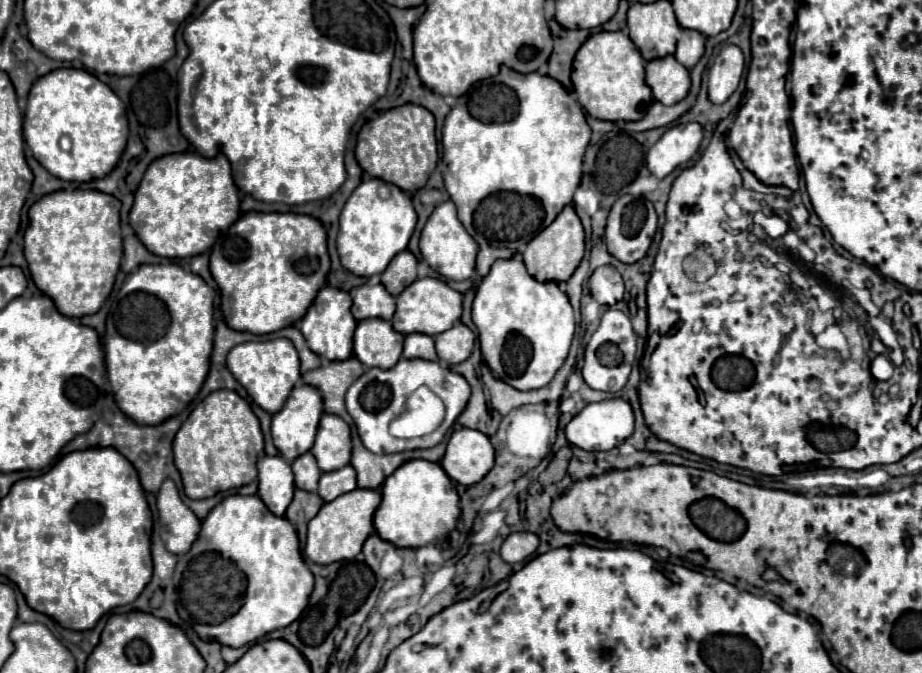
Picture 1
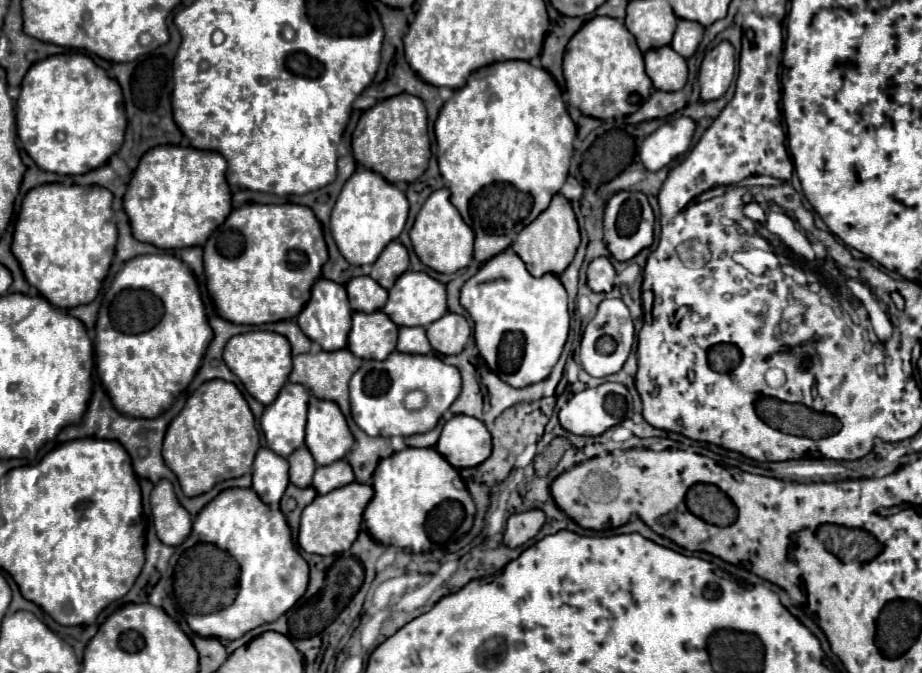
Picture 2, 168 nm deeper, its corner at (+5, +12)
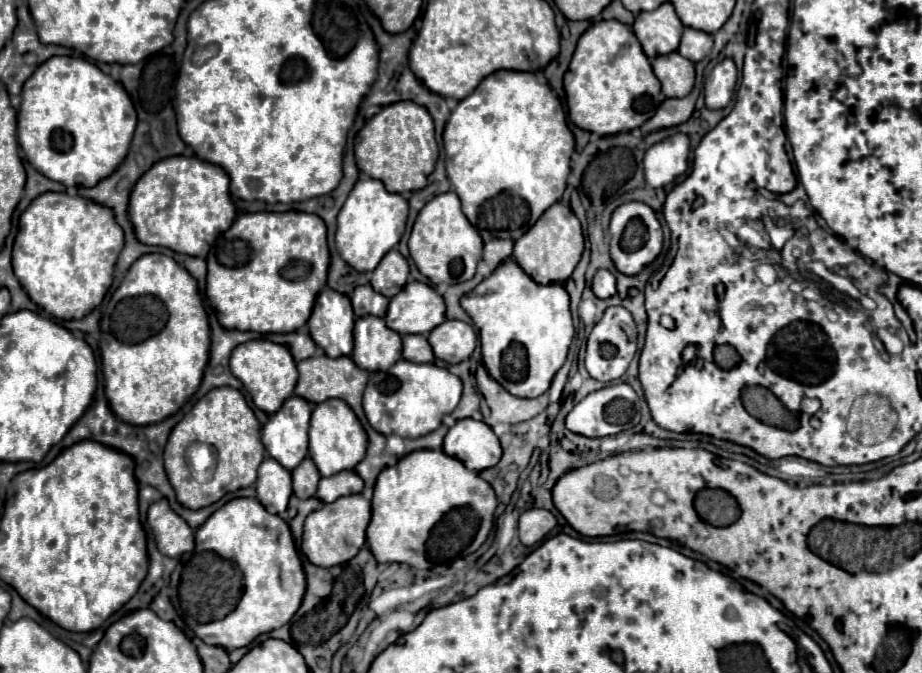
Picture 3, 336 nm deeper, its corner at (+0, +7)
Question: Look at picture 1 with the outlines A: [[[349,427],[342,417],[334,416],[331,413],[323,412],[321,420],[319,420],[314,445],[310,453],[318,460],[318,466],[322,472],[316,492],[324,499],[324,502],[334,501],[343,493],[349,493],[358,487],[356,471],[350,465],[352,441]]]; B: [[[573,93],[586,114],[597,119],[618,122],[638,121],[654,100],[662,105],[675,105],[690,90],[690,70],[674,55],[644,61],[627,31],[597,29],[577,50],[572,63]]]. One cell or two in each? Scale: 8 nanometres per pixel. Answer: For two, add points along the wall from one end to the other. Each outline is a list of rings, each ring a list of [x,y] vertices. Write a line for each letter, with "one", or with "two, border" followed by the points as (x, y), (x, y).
A: two, border (349, 464), (347, 463), (339, 468), (322, 472)
B: two, border (646, 62), (644, 80), (654, 99)

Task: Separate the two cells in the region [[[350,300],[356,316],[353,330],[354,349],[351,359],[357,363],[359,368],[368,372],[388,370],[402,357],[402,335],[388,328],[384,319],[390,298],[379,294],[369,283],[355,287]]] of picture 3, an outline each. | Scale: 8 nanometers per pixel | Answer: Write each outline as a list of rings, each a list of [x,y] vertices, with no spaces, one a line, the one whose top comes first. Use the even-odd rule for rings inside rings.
[[[370,283],[355,287],[350,300],[356,317],[372,315],[384,318],[390,304],[390,298],[375,291]]]
[[[356,317],[351,359],[362,370],[385,371],[402,357],[402,335],[387,327],[384,318]]]

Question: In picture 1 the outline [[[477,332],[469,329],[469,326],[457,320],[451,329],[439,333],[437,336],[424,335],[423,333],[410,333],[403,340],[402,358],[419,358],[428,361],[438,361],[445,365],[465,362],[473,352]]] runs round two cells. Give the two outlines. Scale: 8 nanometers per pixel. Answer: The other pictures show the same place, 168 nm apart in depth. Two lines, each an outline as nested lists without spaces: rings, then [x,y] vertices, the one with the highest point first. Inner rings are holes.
[[[457,320],[451,329],[434,336],[437,342],[437,356],[445,365],[465,362],[473,352],[477,332]]]
[[[410,333],[405,335],[403,340],[402,358],[415,359],[419,358],[428,361],[438,361],[437,342],[434,336],[424,335],[423,333]]]

